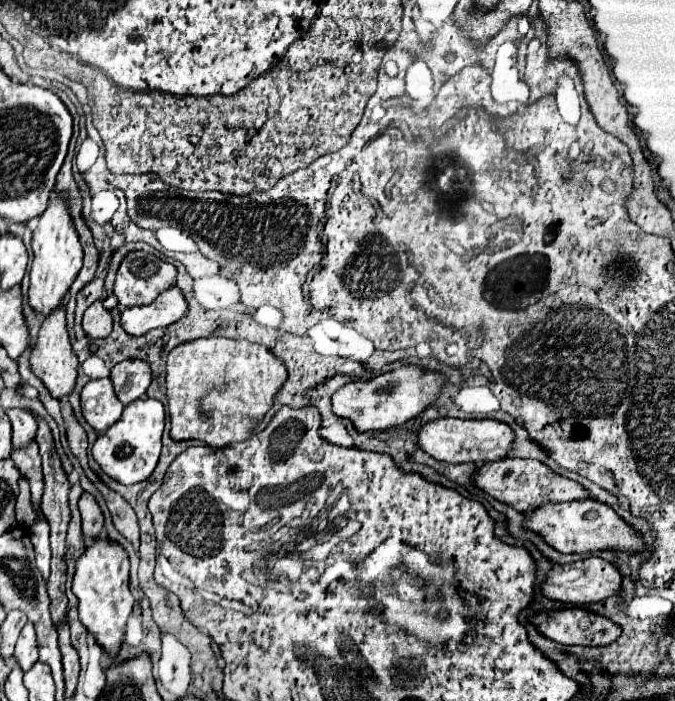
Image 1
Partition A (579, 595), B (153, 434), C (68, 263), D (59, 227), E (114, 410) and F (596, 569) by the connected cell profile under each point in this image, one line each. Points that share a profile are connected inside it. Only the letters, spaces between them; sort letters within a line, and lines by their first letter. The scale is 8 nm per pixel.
A F
B
C D
E

